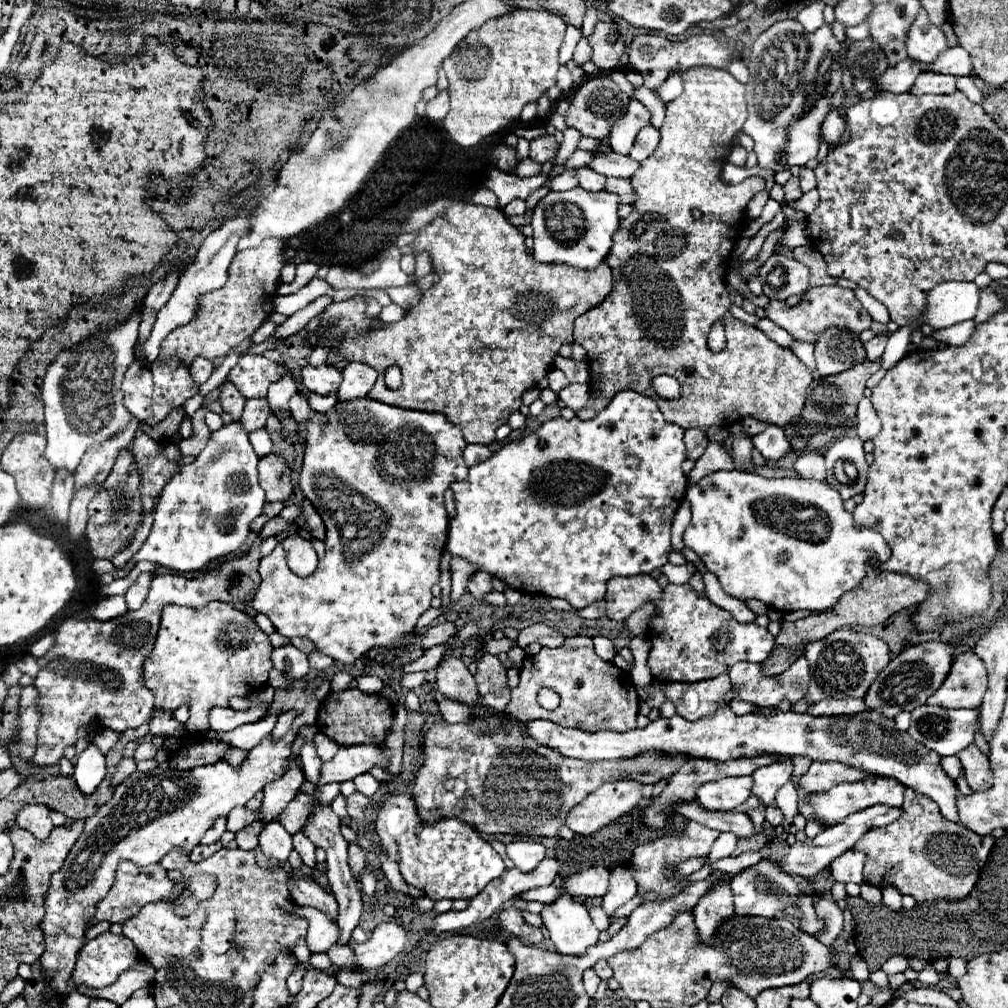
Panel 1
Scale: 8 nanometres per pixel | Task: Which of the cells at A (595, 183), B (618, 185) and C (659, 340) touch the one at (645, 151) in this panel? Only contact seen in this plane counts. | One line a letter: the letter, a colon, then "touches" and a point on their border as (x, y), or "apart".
A: apart
B: apart
C: touches (655, 147)

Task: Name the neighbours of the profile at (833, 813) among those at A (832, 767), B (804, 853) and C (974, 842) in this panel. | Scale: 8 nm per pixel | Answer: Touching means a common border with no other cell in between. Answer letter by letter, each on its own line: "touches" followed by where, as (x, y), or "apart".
A: touches (842, 782)
B: touches (864, 808)
C: touches (903, 797)

